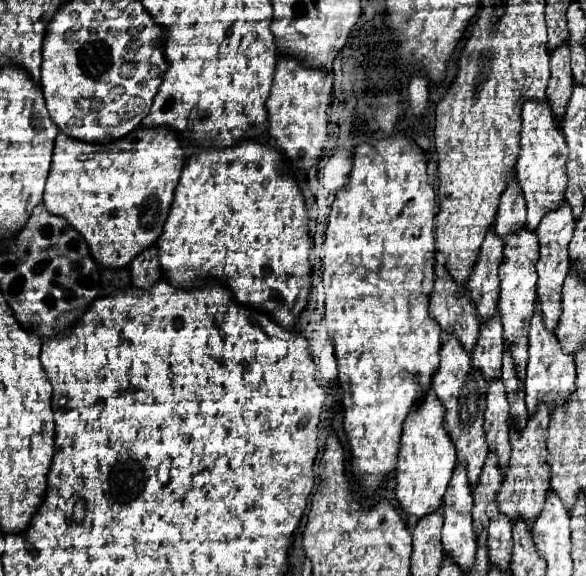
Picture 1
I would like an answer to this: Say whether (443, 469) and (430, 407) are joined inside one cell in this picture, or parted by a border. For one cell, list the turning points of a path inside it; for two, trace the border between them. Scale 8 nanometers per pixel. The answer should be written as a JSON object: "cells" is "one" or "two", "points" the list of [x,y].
{"cells":"one","points":[[417,439]]}

